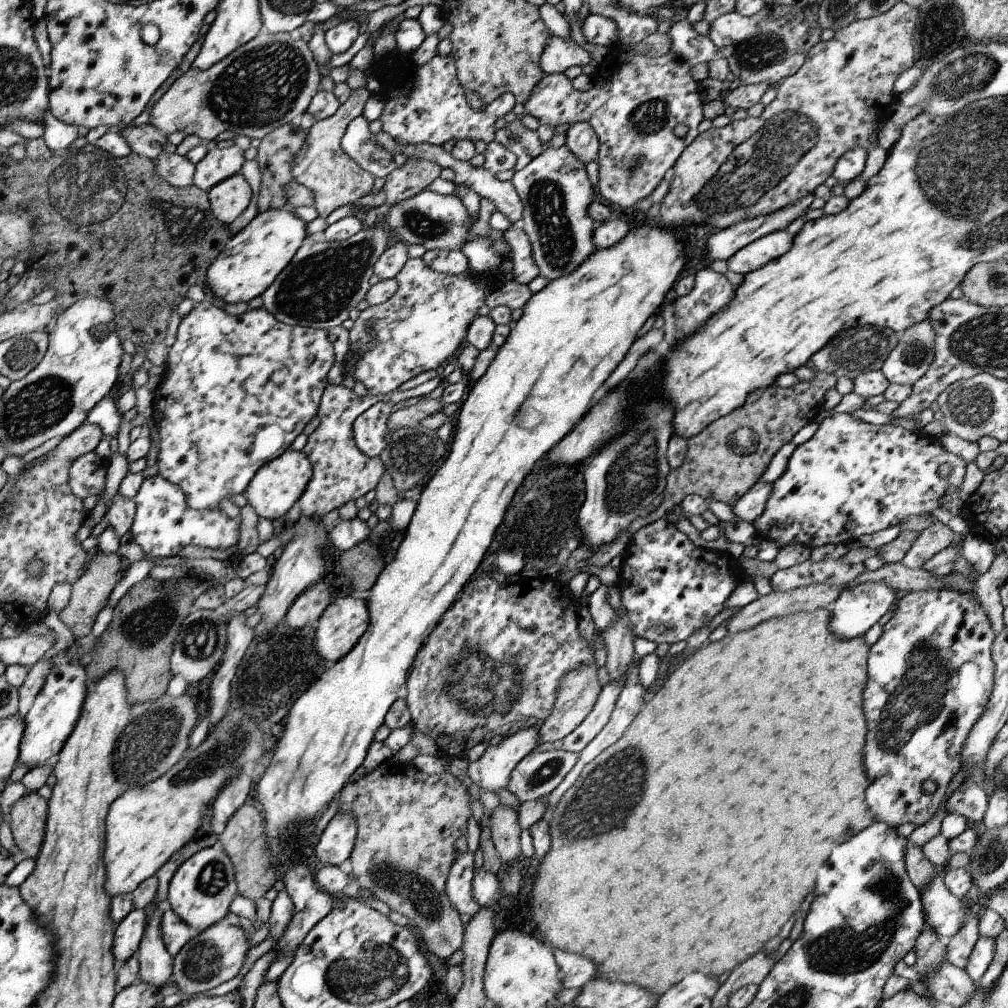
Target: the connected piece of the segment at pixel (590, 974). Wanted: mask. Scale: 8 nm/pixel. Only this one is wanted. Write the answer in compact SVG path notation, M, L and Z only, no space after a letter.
M560 949L552 950L560 969L558 976L563 988L581 988L583 984L596 978L595 964L589 958Z

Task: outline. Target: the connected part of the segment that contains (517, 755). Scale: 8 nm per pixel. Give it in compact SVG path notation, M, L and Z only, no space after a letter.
M534 725L502 737L499 744L490 745L480 758L470 762L466 773L469 782L496 794L500 789L506 790L510 775L520 760L542 746L539 729Z

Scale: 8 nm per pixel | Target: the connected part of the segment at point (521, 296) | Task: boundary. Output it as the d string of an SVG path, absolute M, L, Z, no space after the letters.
M514 279L506 283L498 284L498 287L490 291L485 298L484 310L490 310L497 306L508 307L510 310L523 308L528 299L533 295L528 284L521 285Z

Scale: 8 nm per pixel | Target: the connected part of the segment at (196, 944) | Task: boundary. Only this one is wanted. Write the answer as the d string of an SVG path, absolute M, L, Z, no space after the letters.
M220 921L191 938L173 958L171 981L175 990L182 995L202 995L202 992L216 988L222 982L234 978L244 964L248 950L252 948L246 932L240 925Z

